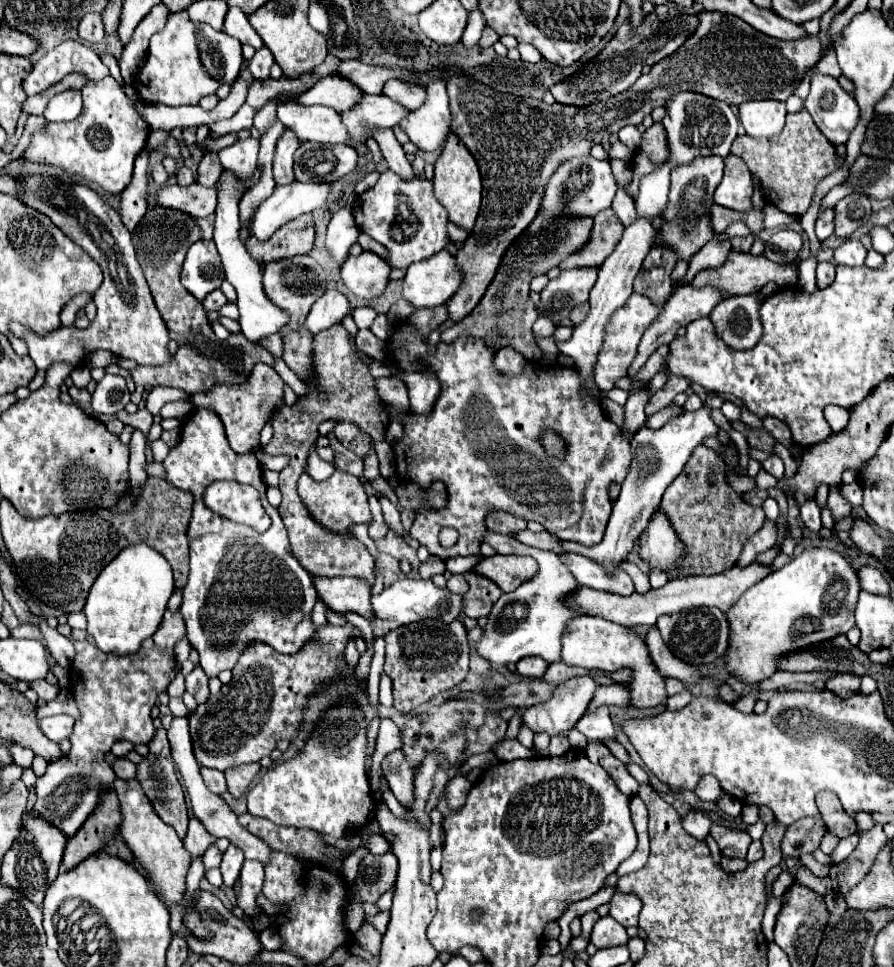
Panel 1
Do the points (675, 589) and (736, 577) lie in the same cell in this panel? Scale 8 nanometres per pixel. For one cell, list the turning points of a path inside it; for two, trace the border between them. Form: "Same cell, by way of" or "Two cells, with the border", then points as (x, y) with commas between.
Same cell, by way of (706, 584)

